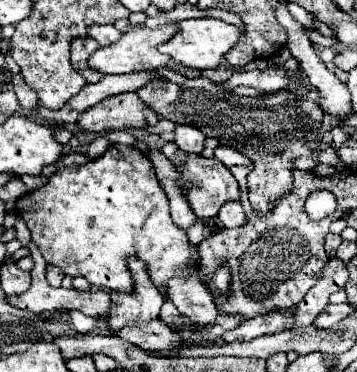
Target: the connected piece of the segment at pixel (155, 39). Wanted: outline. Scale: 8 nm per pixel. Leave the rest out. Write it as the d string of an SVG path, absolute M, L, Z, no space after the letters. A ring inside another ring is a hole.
M170 22L158 28L146 28L146 26L136 26L128 32L122 34L122 38L114 44L114 46L106 46L106 48L98 48L92 56L90 56L90 68L102 72L102 74L130 74L130 72L142 72L142 70L150 70L150 68L162 68L166 66L162 62L162 56L156 52L156 48L162 42L168 42L174 34L178 34L178 24Z

